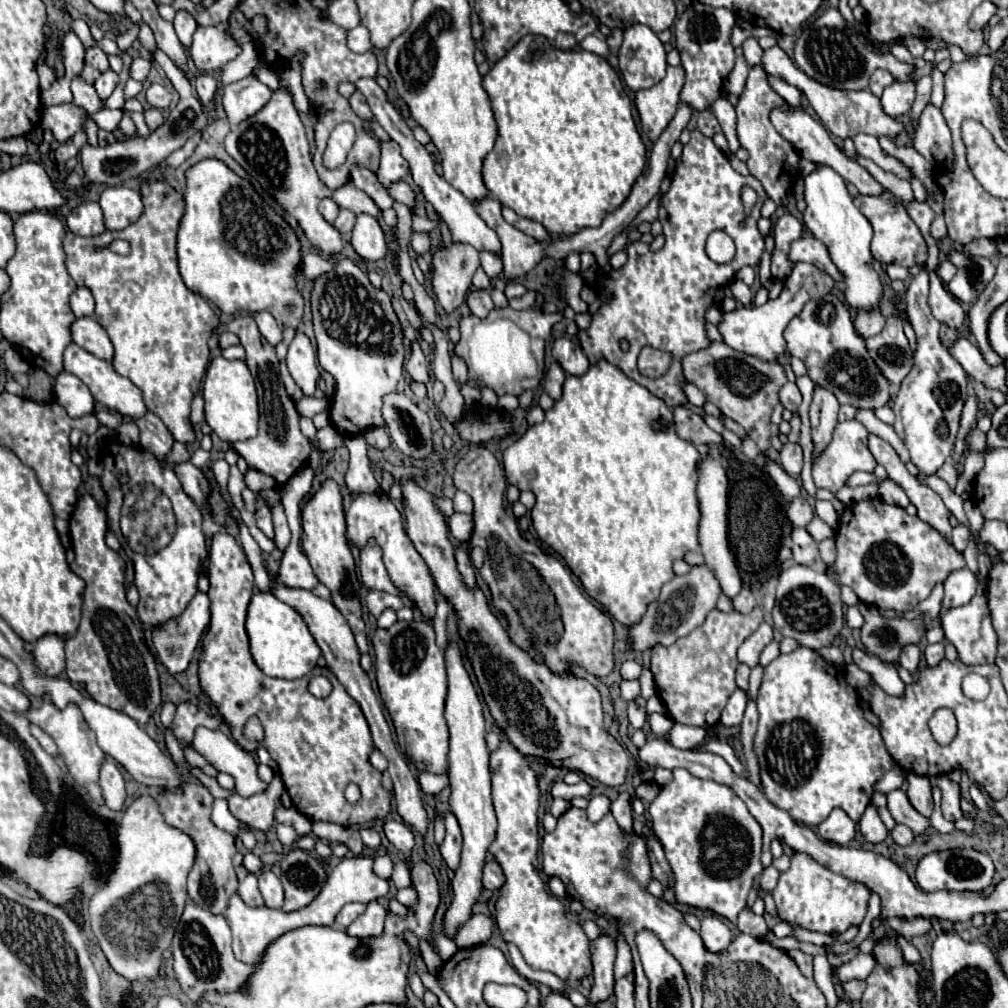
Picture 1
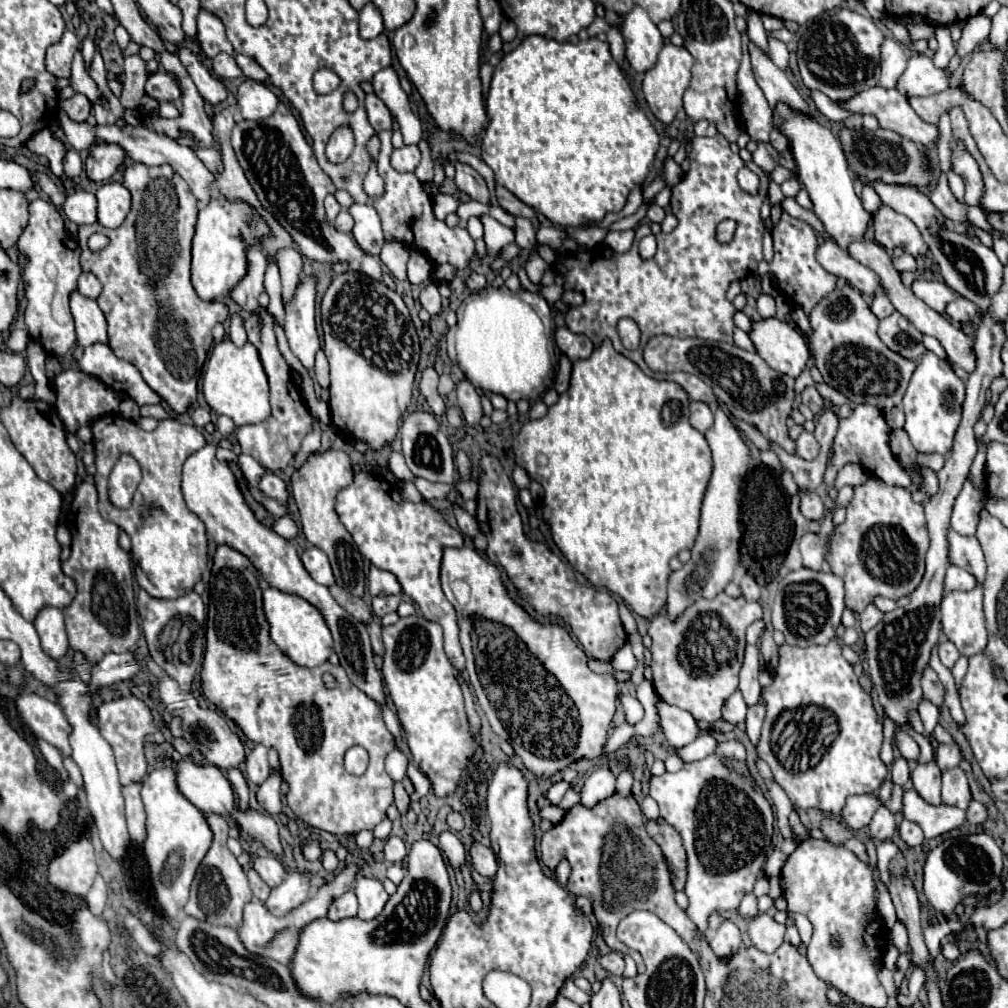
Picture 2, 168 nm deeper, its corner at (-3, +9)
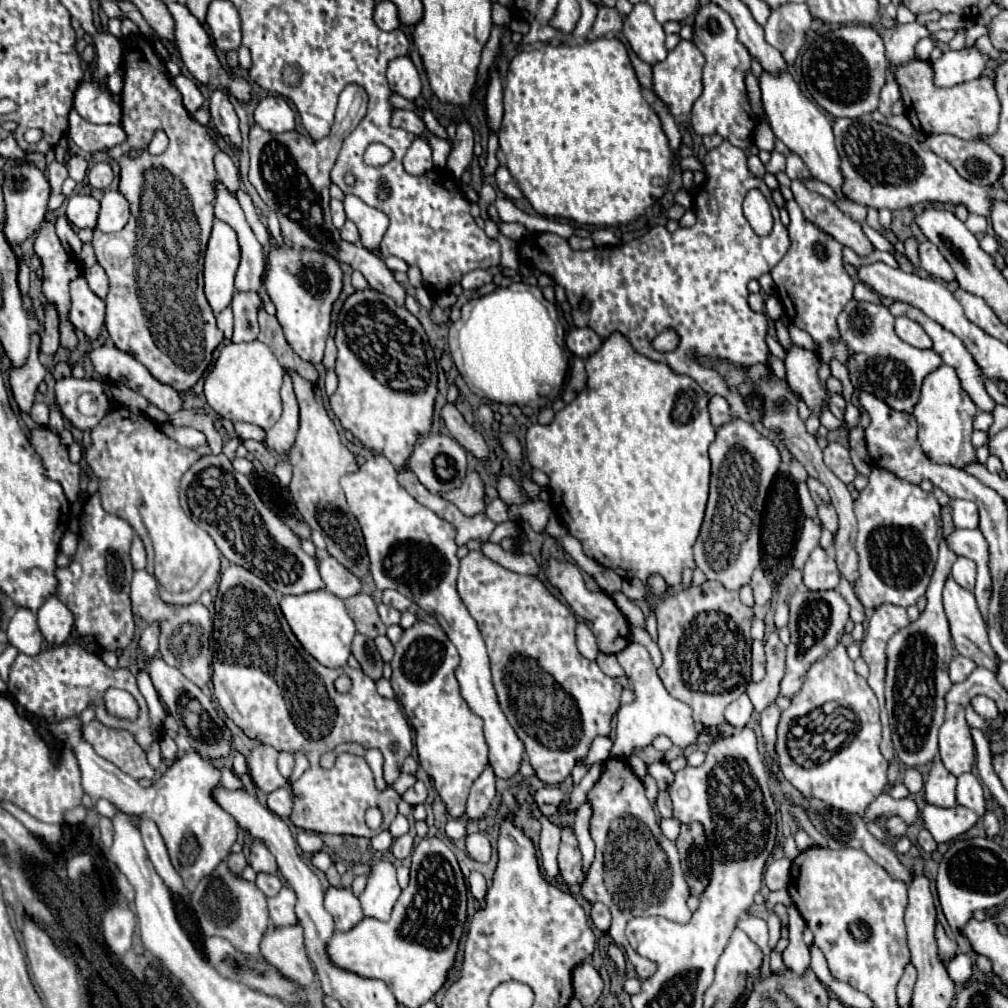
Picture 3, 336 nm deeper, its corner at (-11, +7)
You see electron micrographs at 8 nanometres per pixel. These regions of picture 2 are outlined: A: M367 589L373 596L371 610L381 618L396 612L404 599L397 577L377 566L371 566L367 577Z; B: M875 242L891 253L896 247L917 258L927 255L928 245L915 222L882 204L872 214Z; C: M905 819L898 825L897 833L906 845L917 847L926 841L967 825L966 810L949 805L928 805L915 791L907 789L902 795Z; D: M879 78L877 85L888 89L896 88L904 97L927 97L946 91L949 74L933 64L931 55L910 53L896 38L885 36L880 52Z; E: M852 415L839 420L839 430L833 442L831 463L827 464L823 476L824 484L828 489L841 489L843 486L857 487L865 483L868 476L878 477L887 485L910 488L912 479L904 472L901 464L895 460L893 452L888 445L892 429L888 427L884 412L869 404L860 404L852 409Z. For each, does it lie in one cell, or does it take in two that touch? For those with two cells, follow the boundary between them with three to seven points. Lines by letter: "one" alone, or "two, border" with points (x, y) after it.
A: two, border (373, 596), (377, 594), (399, 594), (402, 596)
B: one
C: two, border (905, 819), (914, 822), (919, 827), (925, 842)
D: two, border (911, 53), (905, 68), (895, 81), (896, 87)
E: two, border (869, 474), (856, 462), (847, 463), (837, 473), (836, 486)

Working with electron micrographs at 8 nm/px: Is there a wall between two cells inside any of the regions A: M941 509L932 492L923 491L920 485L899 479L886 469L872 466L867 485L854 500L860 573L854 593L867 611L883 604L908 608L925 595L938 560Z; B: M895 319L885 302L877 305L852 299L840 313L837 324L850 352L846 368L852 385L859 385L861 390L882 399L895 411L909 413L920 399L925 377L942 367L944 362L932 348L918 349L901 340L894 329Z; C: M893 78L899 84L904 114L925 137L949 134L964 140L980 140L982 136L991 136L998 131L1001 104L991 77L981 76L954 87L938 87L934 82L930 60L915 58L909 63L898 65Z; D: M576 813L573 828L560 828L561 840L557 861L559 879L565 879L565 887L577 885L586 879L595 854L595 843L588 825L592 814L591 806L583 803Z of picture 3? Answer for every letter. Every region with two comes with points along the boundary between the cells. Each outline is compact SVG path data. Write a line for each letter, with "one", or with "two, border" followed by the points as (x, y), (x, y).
A: one
B: one
C: one
D: two, border (572, 828), (581, 854), (581, 878), (583, 880)

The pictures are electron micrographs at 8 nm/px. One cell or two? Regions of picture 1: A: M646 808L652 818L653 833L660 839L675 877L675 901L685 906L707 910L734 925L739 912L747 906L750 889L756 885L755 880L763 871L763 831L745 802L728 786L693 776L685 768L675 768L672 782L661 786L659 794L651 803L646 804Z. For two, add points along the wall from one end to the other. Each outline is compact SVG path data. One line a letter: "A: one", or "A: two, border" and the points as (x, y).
A: one

